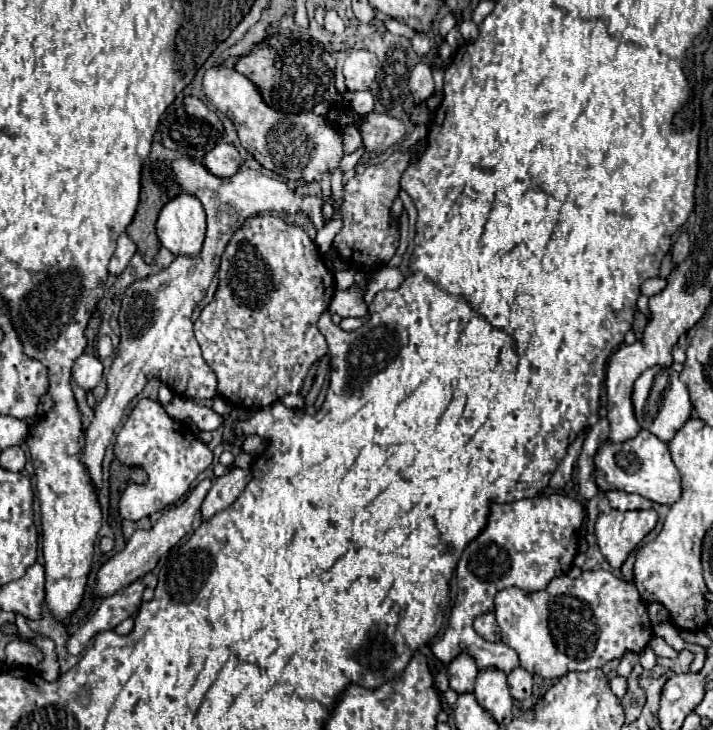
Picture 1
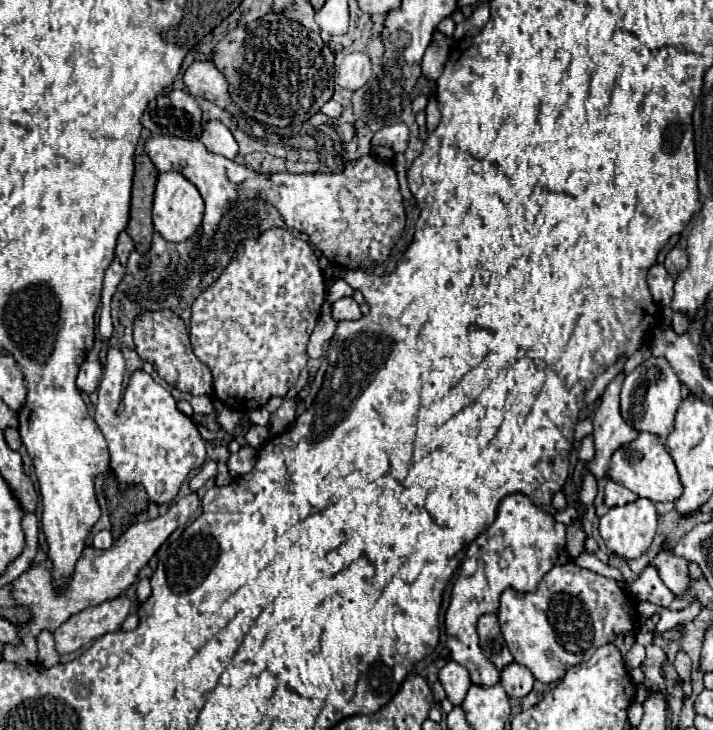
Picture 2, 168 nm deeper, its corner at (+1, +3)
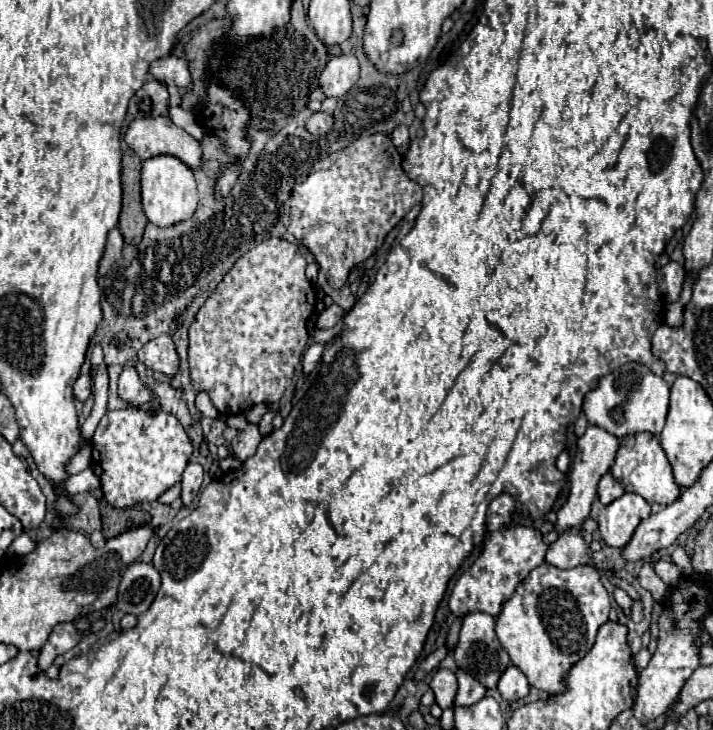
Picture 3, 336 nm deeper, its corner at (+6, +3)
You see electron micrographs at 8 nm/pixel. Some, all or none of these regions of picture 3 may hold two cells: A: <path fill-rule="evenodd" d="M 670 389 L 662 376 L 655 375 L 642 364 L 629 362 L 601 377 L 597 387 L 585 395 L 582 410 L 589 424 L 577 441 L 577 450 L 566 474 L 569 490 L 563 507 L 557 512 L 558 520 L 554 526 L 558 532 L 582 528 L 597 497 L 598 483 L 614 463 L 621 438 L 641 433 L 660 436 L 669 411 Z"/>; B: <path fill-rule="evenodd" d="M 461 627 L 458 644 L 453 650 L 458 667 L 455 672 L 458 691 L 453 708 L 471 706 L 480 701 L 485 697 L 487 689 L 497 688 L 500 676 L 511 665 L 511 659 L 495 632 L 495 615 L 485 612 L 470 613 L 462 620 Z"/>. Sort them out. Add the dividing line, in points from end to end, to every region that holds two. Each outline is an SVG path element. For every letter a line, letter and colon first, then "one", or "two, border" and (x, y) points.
A: two, border (589, 424), (598, 424), (620, 438)
B: two, border (458, 668), (467, 670), (487, 688)

